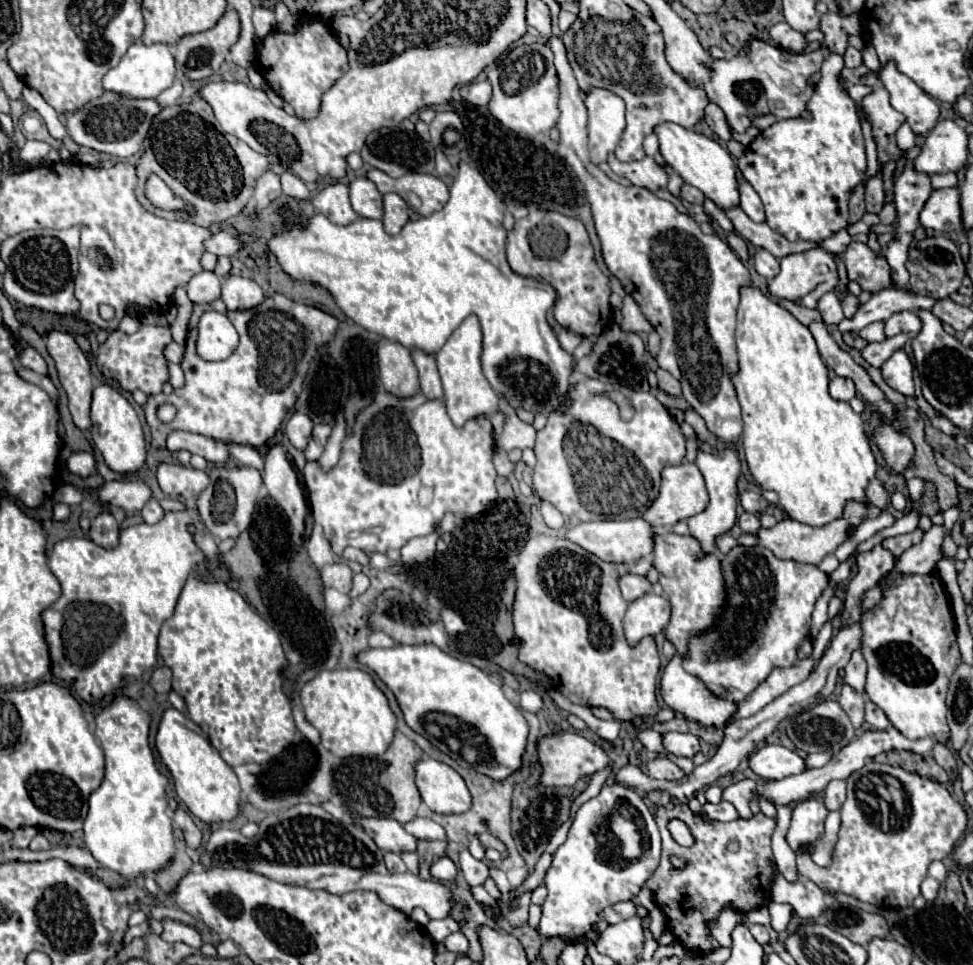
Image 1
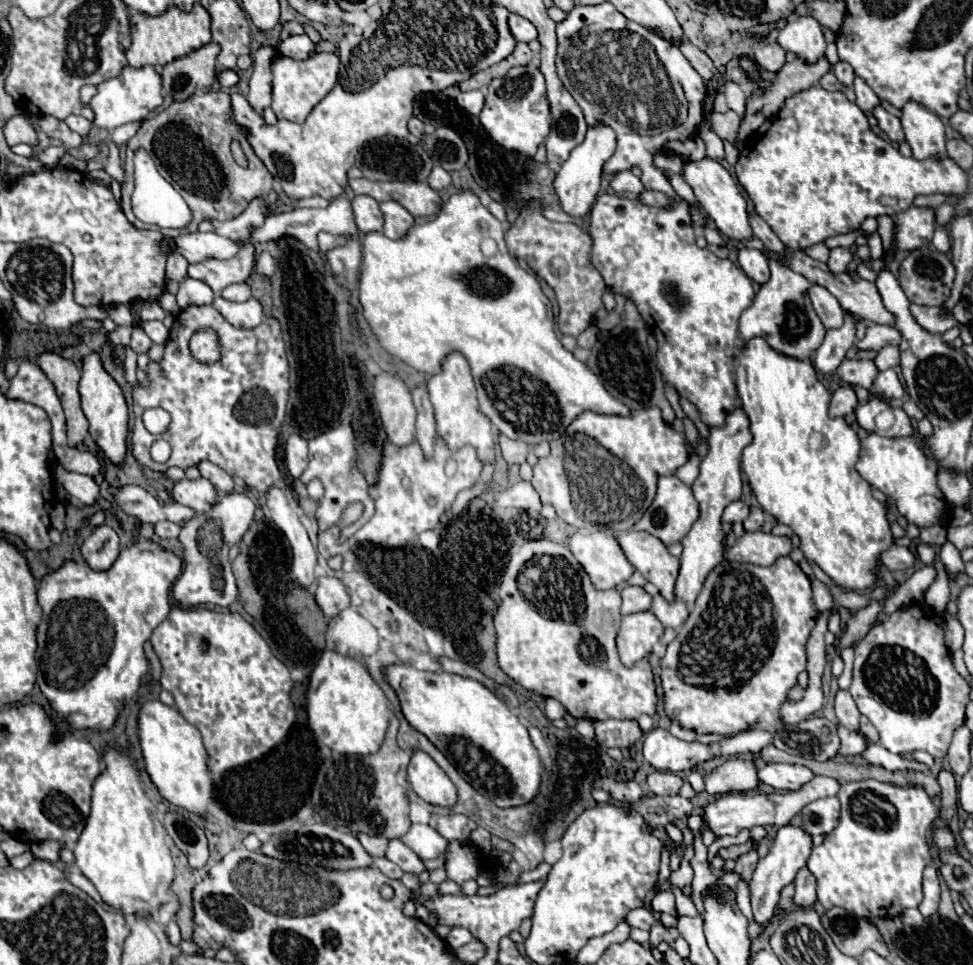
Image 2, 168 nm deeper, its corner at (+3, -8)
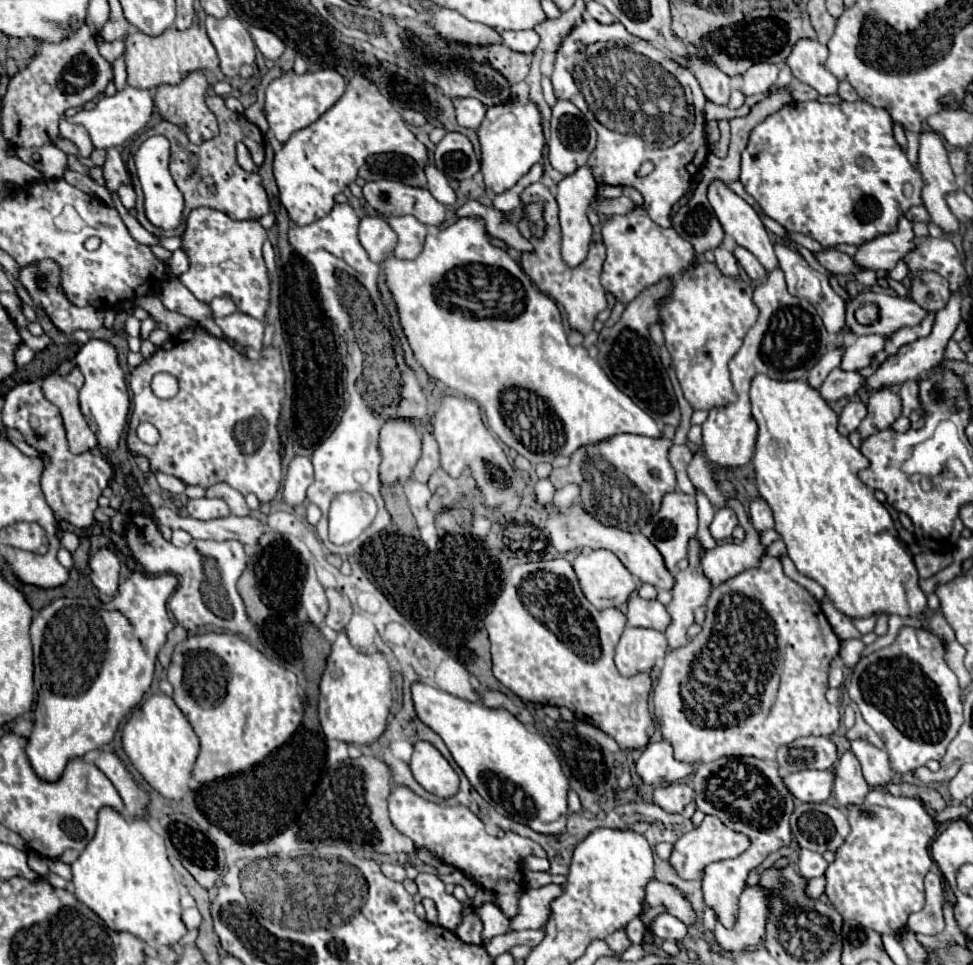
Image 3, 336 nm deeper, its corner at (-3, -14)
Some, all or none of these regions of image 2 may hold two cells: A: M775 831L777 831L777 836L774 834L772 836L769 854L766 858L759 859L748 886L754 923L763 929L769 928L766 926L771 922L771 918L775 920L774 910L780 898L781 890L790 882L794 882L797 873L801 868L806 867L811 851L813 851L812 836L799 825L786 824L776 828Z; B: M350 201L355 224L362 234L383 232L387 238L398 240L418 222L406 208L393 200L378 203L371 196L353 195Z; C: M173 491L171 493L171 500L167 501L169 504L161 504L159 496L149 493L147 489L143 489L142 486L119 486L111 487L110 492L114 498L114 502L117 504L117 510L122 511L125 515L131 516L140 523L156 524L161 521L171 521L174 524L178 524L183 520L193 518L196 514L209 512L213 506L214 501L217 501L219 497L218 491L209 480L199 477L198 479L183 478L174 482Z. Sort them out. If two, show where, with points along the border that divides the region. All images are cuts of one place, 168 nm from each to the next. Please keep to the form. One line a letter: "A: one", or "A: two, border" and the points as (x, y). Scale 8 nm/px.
A: one
B: two, border (379, 203), (378, 206), (383, 217), (382, 231)
C: two, border (171, 500), (190, 507), (196, 513)

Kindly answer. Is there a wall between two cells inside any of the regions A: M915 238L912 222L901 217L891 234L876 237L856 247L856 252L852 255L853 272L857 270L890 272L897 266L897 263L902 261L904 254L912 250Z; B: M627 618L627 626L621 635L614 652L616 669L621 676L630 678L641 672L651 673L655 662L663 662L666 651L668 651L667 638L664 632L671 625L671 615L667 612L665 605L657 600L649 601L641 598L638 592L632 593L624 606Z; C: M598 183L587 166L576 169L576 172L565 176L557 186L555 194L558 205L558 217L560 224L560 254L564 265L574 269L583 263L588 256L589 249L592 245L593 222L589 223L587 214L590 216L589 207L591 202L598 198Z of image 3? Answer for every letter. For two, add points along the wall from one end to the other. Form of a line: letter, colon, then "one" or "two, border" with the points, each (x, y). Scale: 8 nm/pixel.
A: one
B: two, border (628, 625), (657, 629), (663, 632)
C: one

